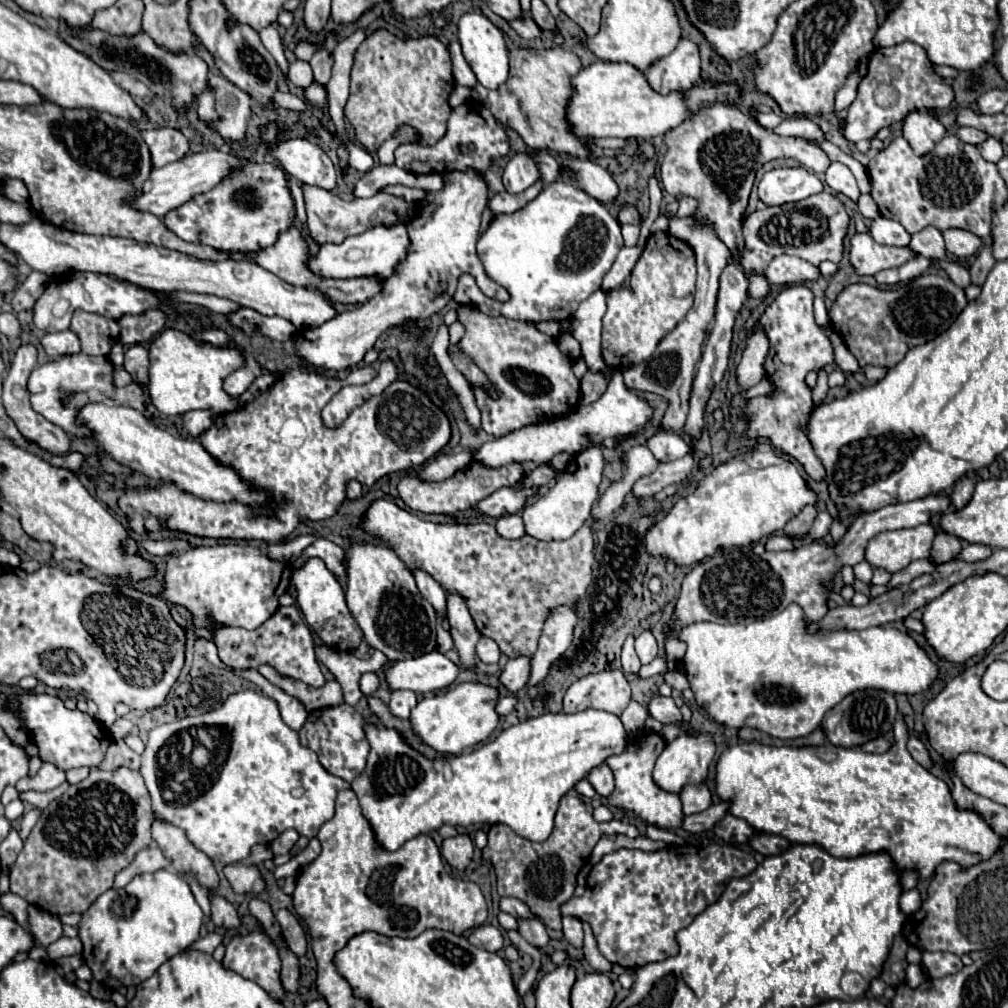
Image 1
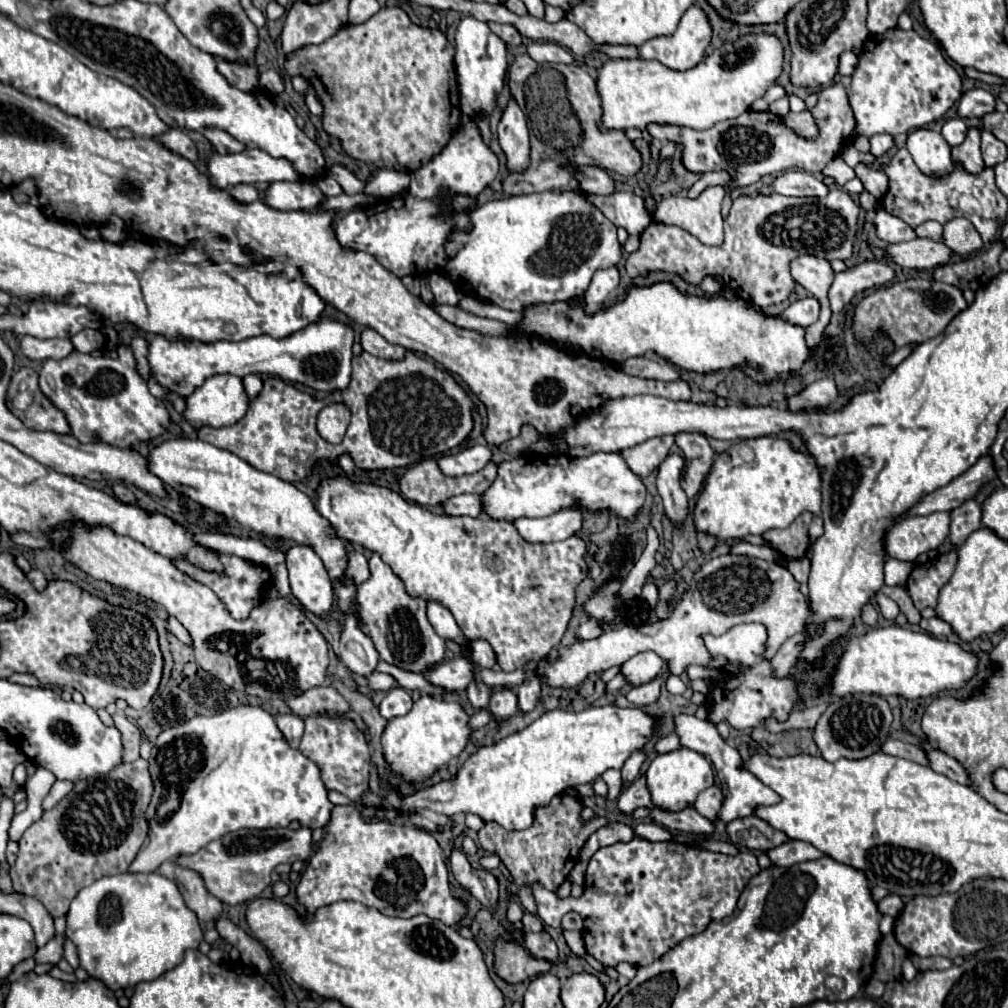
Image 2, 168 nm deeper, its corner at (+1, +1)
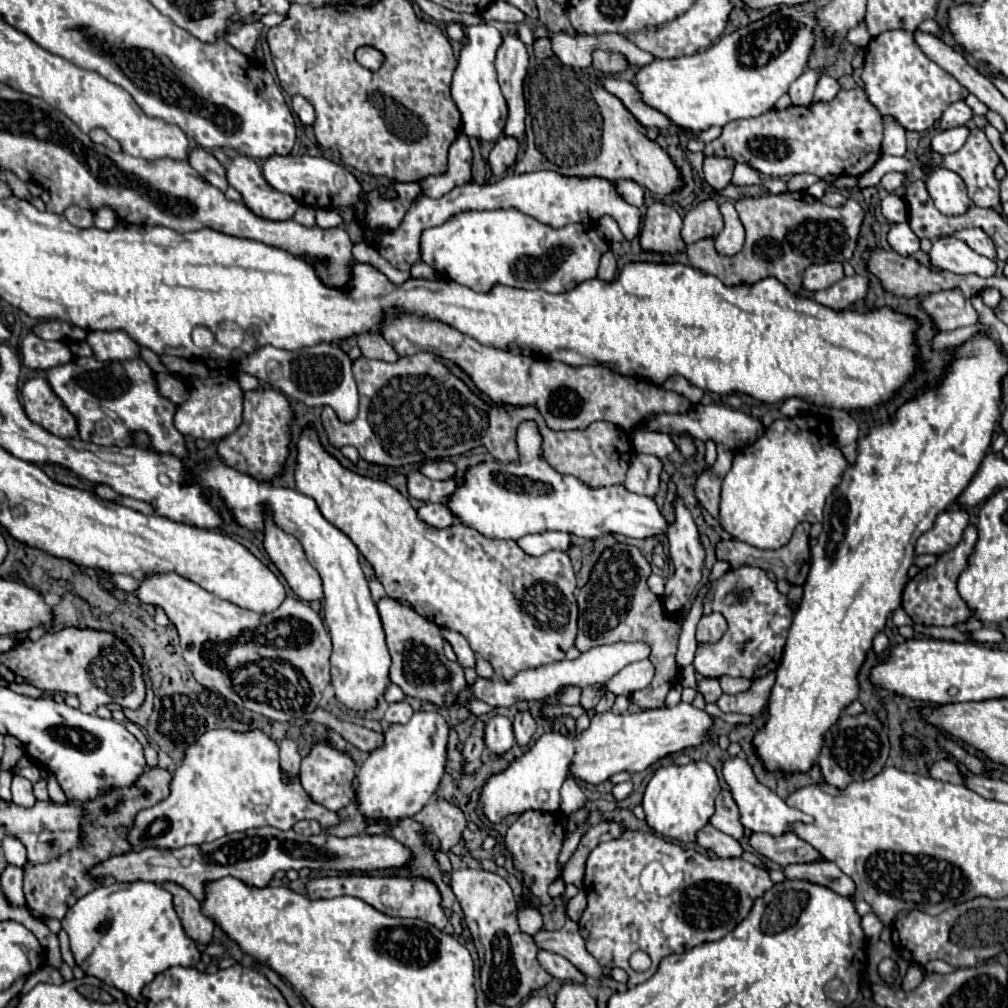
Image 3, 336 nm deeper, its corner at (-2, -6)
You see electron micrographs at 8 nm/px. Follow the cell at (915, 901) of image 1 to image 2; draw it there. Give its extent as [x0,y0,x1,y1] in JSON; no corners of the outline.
[877,895,903,917]

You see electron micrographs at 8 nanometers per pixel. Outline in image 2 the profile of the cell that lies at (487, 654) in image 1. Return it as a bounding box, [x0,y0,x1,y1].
[469,639,495,669]

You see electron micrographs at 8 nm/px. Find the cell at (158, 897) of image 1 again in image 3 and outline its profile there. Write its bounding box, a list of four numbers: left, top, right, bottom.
[62,882,198,998]

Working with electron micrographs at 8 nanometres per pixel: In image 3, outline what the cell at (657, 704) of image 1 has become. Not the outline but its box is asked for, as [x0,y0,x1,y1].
[722,756,812,836]

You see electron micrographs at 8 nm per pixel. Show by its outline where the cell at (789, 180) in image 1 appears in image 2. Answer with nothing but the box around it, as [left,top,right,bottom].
[773,171,829,197]

